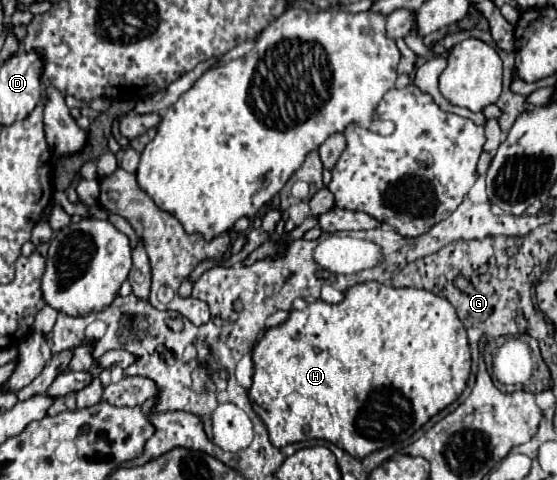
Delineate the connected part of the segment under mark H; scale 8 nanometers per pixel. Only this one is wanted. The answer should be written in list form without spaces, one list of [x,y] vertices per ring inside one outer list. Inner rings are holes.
[[[369,281],[369,283],[357,283],[349,287],[345,293],[345,301],[339,305],[329,305],[317,299],[309,303],[307,309],[303,311],[293,309],[289,319],[283,325],[267,329],[265,335],[257,341],[257,345],[253,347],[253,363],[255,363],[255,375],[253,375],[253,385],[249,389],[249,399],[257,405],[259,417],[265,423],[269,431],[269,439],[275,447],[285,447],[289,443],[307,441],[307,439],[325,439],[337,445],[339,449],[347,451],[351,457],[363,459],[377,449],[391,447],[395,441],[397,443],[407,441],[433,415],[437,415],[441,409],[451,405],[463,393],[467,385],[467,377],[471,371],[471,353],[469,353],[469,343],[467,343],[467,331],[463,323],[459,321],[455,307],[447,299],[437,297],[425,289],[395,289],[377,281]]]

